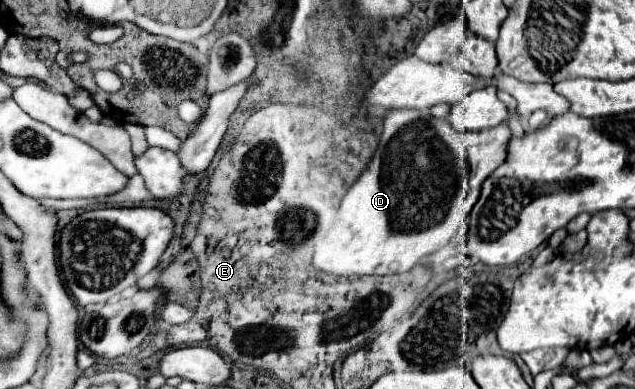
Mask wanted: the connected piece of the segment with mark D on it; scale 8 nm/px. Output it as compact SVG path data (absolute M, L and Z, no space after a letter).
M387 110L385 116L383 116L383 134L381 134L379 146L377 146L375 154L371 156L367 168L361 172L361 176L355 180L355 184L343 196L341 208L339 208L339 222L329 232L325 242L315 248L313 266L317 266L319 270L323 270L327 274L335 274L335 276L367 276L367 274L383 276L383 274L401 274L401 272L411 270L413 266L417 266L421 262L421 258L429 256L431 252L439 250L439 248L443 248L445 244L449 244L451 238L465 226L471 208L479 200L481 184L501 164L501 160L505 160L505 144L509 142L509 138L511 138L511 130L509 130L507 122L503 122L499 126L493 126L493 128L487 128L487 130L481 130L481 132L461 132L459 134L457 130L453 130L453 126L449 122L433 118L431 114L427 114L423 110Z

